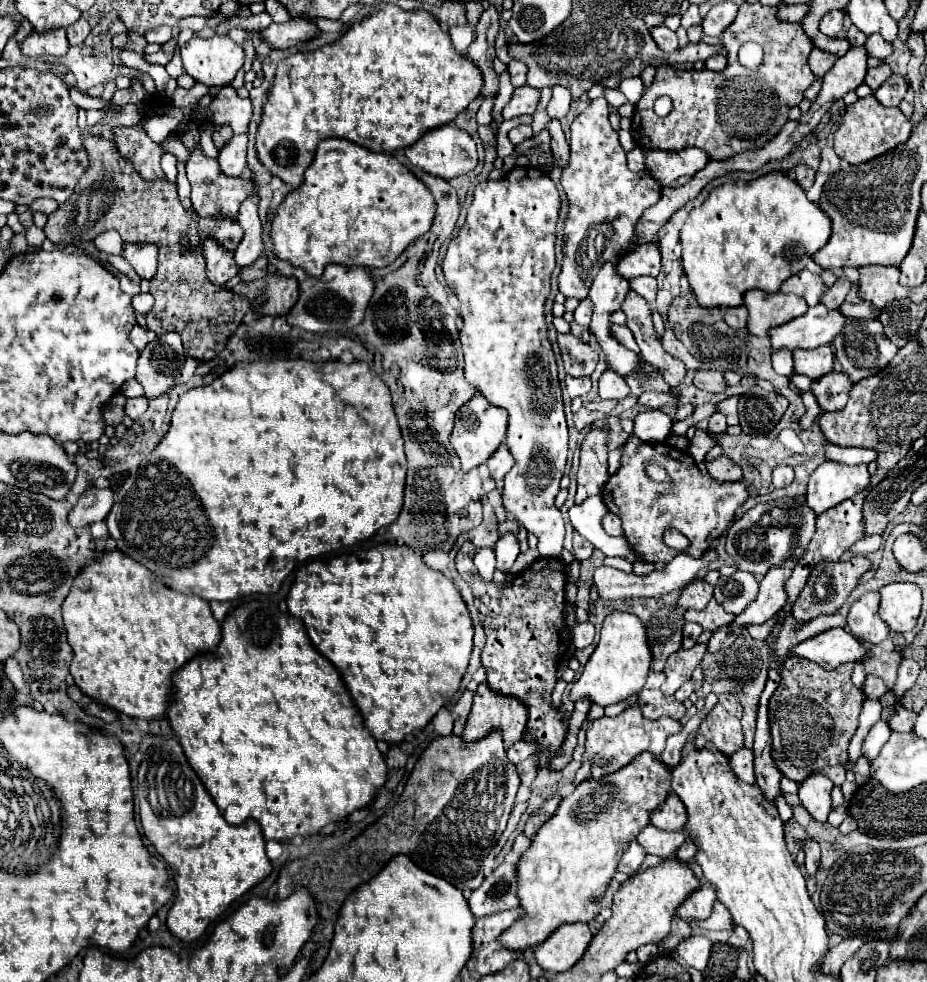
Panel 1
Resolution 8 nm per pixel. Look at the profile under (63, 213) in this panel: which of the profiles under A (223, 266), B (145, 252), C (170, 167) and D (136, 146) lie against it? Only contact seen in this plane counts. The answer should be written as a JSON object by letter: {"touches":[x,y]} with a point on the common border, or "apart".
{"A":{"touches":[205,270]},"B":{"touches":[157,253]},"C":{"touches":[169,181]},"D":{"touches":[131,164]}}

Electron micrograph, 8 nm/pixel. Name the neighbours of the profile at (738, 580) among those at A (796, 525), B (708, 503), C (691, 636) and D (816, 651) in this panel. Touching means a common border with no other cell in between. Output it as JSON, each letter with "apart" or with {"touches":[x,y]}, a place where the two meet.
{"A":{"touches":[747,571]},"B":"apart","C":"apart","D":"apart"}

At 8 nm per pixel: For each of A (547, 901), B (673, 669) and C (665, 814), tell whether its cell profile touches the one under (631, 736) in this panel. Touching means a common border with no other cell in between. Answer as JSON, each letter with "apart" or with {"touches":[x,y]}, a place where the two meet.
{"A":{"touches":[626,764]},"B":"apart","C":"apart"}

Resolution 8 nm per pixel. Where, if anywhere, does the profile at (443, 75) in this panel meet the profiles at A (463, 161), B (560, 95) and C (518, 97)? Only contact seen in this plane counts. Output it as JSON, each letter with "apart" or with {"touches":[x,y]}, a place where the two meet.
{"A":{"touches":[427,131]},"B":"apart","C":"apart"}

